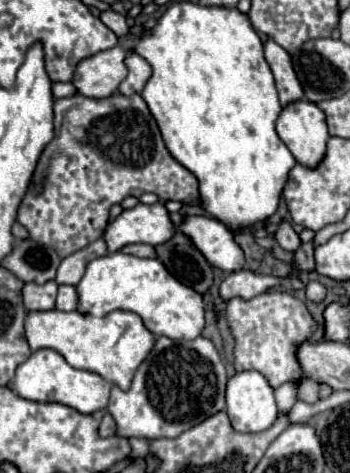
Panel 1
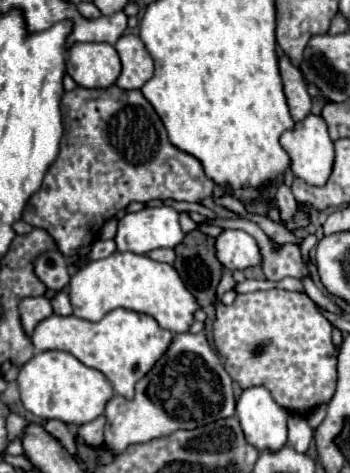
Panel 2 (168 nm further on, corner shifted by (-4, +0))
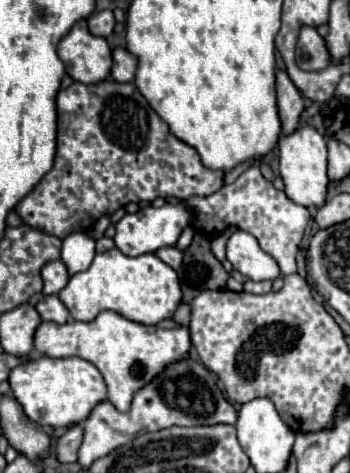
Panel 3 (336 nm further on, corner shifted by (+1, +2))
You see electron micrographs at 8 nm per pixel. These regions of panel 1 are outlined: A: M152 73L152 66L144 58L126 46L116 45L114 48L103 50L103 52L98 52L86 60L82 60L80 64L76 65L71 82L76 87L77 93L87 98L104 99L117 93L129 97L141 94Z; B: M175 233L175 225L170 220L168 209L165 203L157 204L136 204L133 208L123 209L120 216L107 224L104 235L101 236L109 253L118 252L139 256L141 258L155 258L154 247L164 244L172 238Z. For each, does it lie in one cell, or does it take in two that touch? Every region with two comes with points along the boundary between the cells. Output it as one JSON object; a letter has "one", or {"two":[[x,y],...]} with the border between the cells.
{"A":{"two":[[132,50],[125,59],[127,73],[117,88],[119,92]]},"B":{"two":[[153,247],[147,243],[136,242],[127,243],[119,250]]}}

